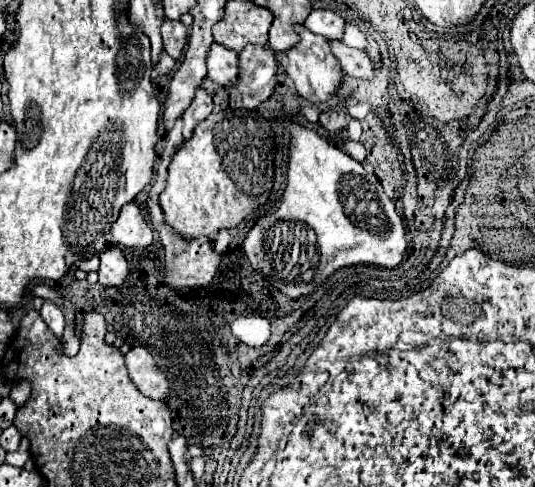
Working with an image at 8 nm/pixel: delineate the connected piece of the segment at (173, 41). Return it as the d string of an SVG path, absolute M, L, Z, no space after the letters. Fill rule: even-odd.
M165 18L161 24L161 36L163 36L163 46L165 50L179 60L183 56L183 50L187 46L187 38L189 38L189 30L179 22L179 20L169 20Z

